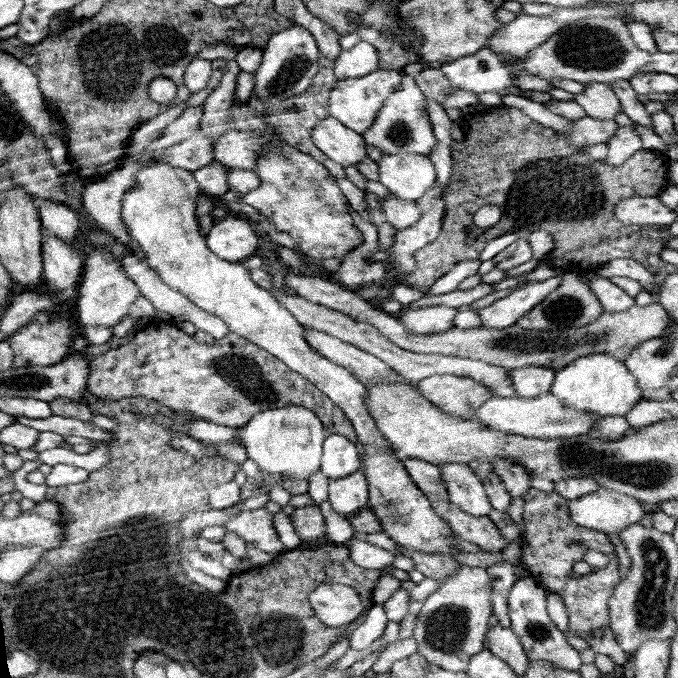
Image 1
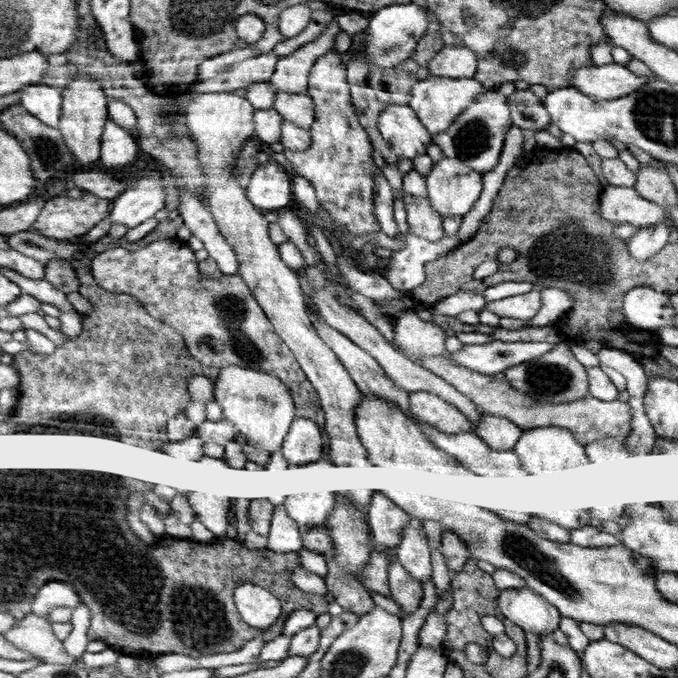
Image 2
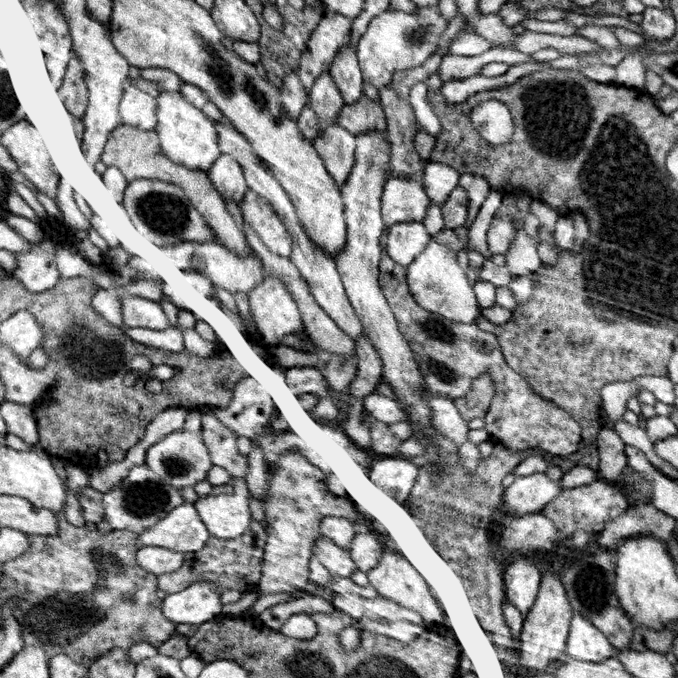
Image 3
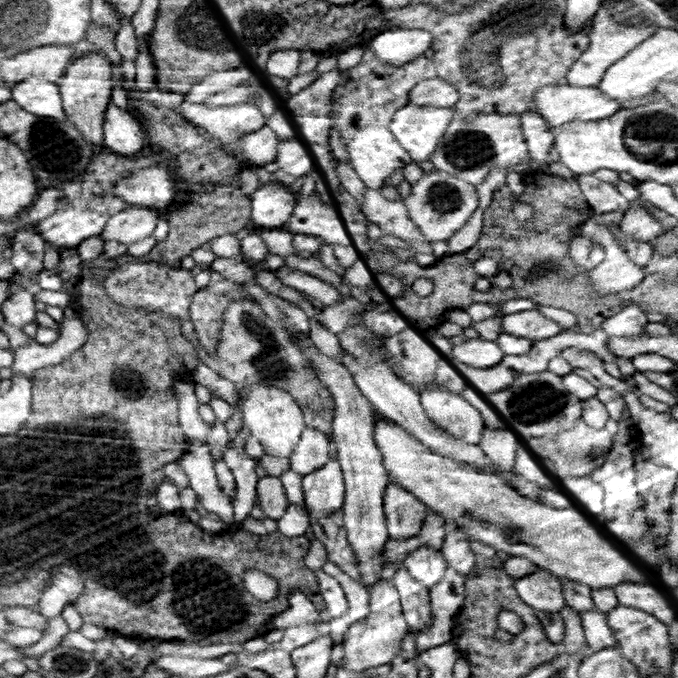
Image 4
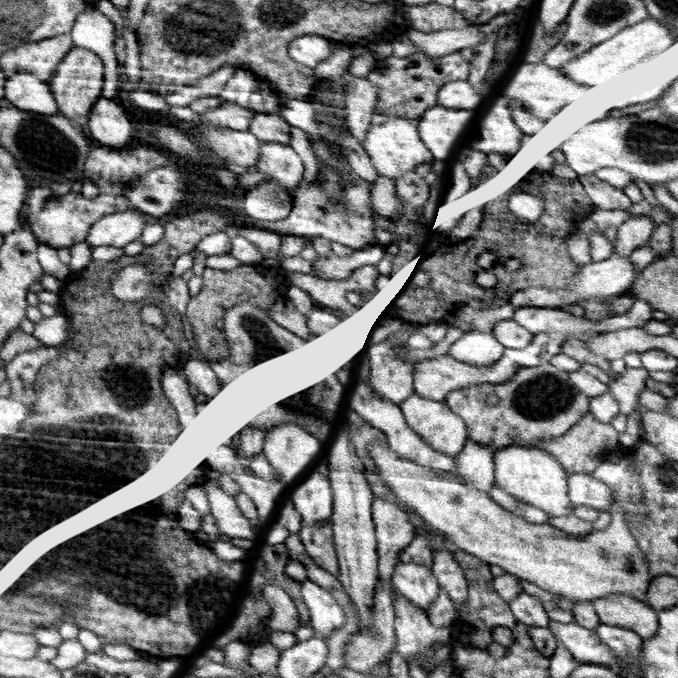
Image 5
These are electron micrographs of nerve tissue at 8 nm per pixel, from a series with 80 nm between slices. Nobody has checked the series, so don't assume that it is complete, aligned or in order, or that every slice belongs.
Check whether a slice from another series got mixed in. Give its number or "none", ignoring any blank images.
none

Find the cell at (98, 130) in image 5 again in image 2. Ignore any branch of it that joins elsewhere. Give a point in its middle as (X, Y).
(117, 148)

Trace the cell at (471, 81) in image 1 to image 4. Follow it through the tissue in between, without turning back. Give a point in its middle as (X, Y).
(658, 142)

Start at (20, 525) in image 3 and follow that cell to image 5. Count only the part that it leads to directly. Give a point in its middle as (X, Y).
(542, 89)

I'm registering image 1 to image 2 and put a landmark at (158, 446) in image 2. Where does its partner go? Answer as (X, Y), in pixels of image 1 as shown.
(208, 518)

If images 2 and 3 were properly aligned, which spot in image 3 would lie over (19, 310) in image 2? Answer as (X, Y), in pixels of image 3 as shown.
(660, 422)

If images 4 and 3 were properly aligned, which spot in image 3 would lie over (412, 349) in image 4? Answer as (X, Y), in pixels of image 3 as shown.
(285, 307)

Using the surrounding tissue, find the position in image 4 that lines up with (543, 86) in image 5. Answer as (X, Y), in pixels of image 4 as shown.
(559, 106)

